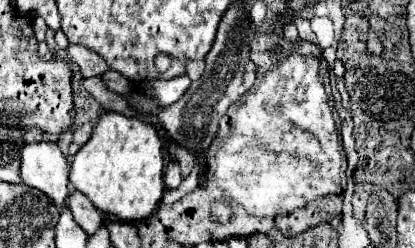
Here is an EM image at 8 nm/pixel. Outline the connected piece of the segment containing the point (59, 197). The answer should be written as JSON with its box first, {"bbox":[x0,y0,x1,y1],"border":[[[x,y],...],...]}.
{"bbox":[22,142,70,208],"border":[[[54,142],[26,144],[22,148],[22,182],[44,192],[58,208],[70,196],[70,166]]]}

